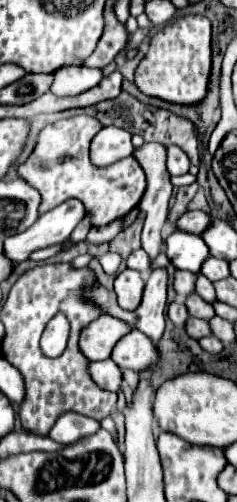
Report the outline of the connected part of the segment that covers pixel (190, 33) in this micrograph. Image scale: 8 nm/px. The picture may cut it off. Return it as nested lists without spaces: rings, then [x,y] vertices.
[[[180,16],[152,36],[150,48],[134,72],[134,84],[146,96],[178,106],[196,106],[208,94],[212,66],[212,30],[206,16]]]

